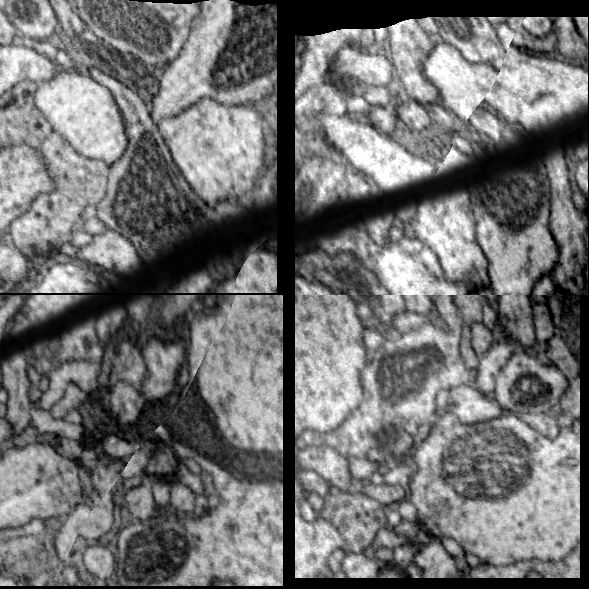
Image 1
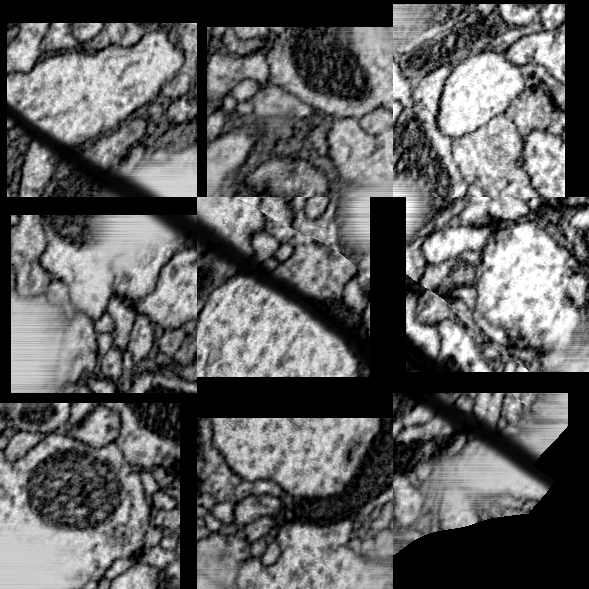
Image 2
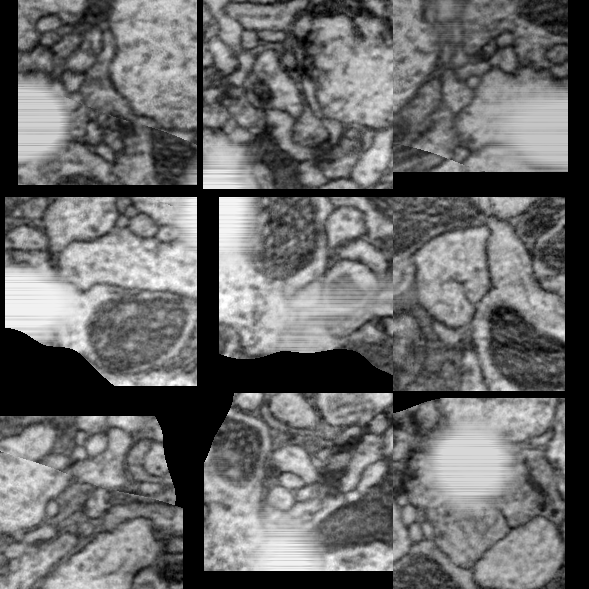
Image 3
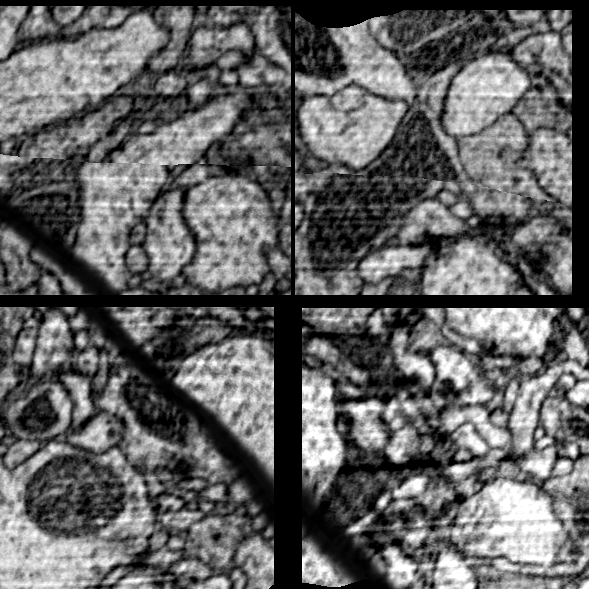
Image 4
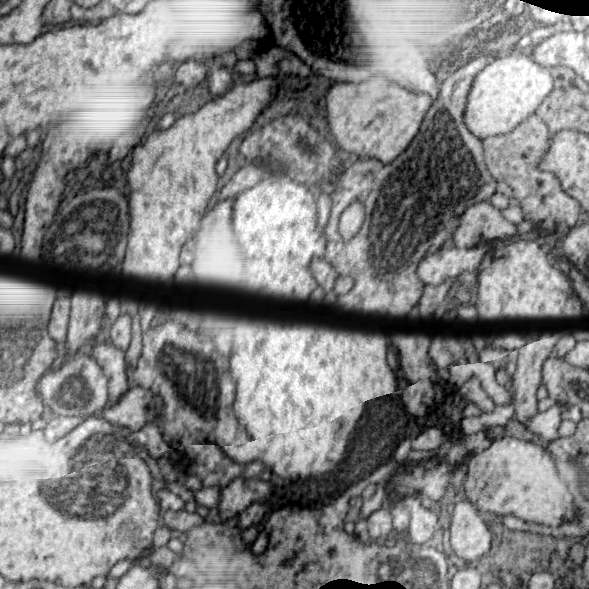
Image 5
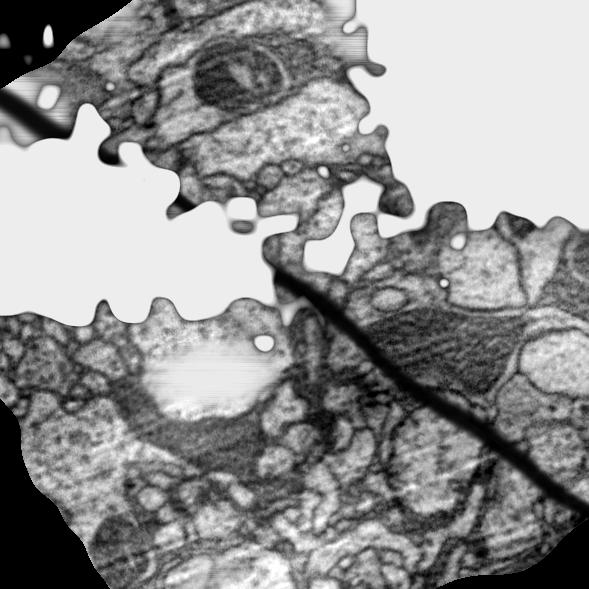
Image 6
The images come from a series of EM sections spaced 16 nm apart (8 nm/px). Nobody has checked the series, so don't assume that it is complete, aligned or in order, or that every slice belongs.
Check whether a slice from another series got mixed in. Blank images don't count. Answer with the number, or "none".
none

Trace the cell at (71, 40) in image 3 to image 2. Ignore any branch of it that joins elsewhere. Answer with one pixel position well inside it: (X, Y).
(253, 531)

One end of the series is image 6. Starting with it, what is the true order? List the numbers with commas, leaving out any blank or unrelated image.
6, 1, 5, 4, 2, 3

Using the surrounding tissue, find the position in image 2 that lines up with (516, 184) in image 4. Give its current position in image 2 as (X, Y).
(509, 185)

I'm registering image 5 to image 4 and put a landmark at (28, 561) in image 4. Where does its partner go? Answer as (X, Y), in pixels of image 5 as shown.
(42, 542)

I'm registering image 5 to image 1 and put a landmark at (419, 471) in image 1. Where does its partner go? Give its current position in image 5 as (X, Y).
(149, 495)

